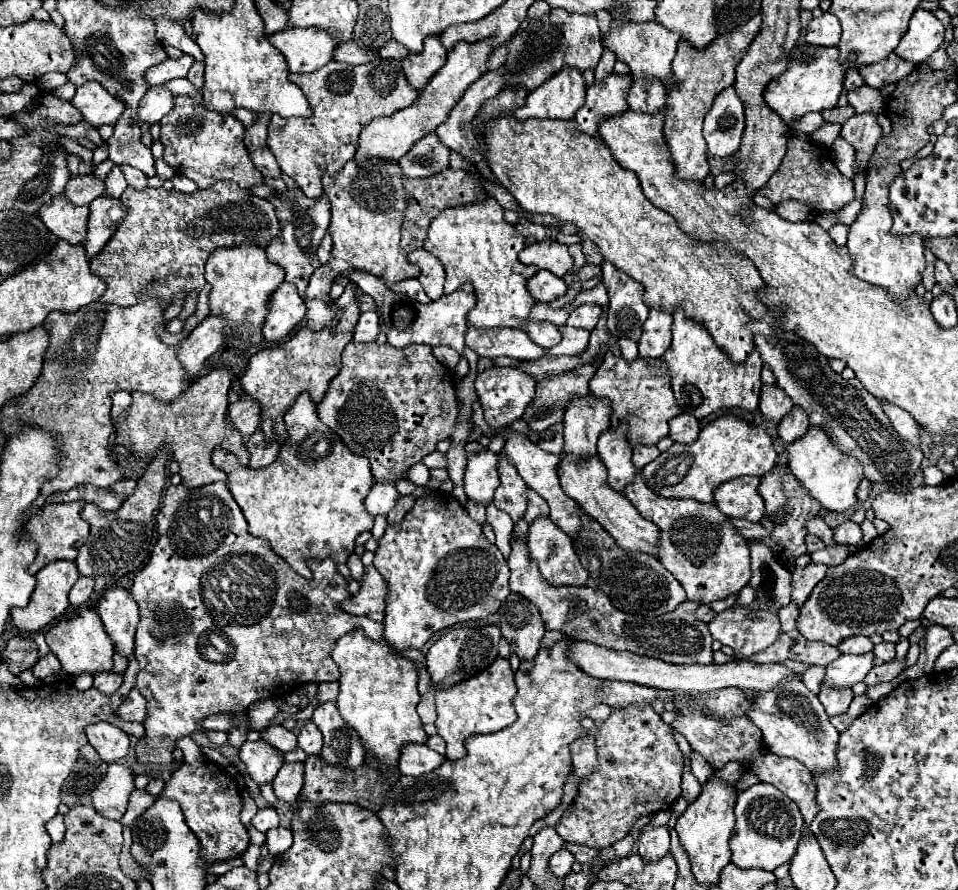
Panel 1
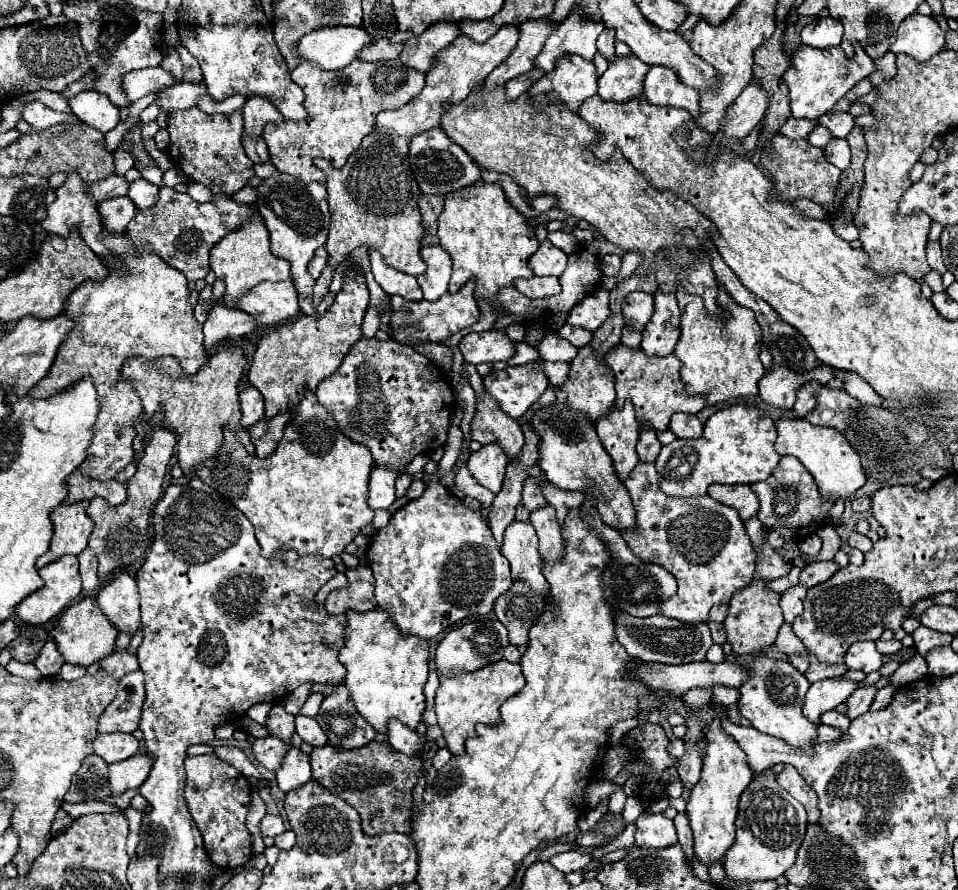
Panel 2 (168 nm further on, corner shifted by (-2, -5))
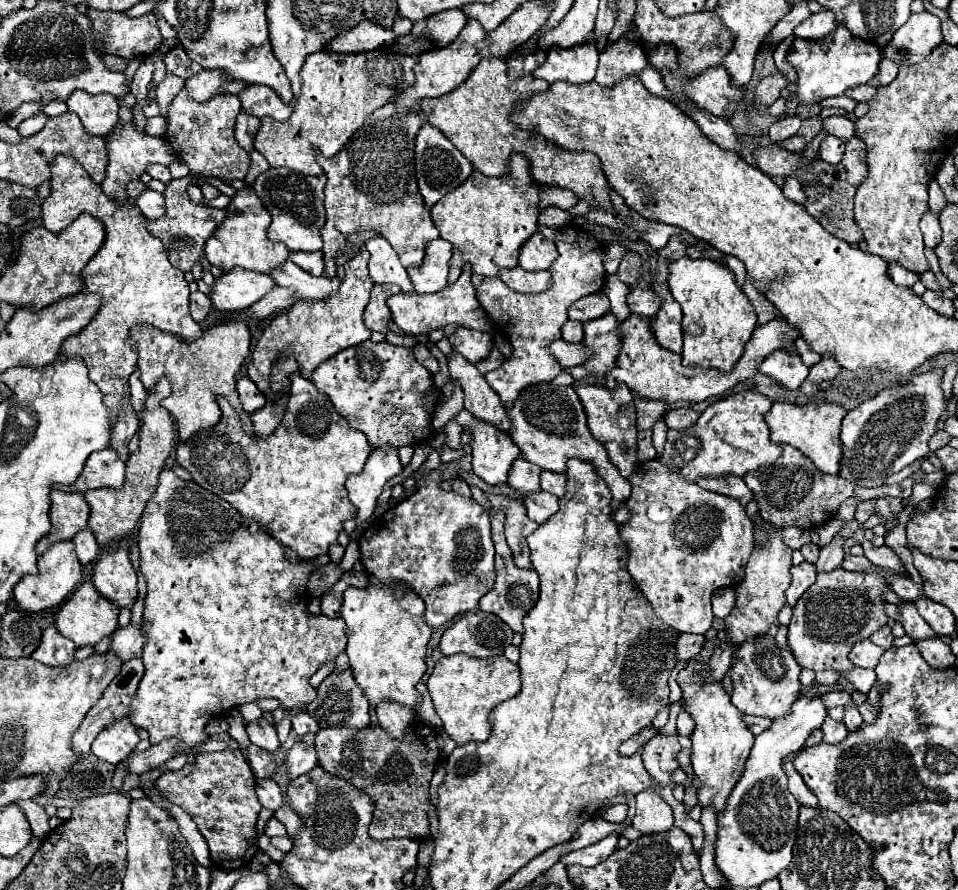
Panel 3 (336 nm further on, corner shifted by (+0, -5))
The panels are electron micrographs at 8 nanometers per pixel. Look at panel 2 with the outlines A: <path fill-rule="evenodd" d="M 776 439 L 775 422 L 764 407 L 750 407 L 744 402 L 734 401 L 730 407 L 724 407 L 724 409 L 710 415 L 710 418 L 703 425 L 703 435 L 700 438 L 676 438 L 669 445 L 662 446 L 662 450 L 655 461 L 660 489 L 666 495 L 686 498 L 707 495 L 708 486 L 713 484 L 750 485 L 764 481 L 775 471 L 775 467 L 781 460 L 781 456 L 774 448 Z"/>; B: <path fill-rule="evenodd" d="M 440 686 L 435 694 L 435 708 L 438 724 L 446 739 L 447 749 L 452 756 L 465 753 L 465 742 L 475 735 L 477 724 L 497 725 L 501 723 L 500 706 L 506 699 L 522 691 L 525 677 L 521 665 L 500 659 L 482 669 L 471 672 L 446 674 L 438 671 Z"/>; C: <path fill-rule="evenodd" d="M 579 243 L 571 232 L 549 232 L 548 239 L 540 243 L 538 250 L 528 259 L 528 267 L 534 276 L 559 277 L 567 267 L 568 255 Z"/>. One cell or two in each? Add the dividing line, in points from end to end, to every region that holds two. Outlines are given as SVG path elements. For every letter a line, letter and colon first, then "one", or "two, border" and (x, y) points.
A: one
B: one
C: two, border (547, 240), (557, 246), (567, 256)

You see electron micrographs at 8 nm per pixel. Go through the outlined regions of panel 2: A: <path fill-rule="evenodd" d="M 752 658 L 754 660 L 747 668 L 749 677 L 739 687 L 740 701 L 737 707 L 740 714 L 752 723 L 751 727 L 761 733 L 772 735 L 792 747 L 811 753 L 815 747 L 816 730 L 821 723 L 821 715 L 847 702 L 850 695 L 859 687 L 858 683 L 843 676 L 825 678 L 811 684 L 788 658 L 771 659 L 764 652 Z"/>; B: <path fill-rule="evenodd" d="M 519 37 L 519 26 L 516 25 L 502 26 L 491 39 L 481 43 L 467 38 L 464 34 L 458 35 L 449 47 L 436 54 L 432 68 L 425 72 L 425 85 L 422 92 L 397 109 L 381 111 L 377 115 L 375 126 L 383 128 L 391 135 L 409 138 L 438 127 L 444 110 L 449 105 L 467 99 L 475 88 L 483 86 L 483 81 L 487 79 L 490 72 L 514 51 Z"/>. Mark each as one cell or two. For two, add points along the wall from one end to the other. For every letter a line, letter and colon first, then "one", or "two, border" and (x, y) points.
A: two, border (810, 683), (801, 703), (801, 712), (817, 725)
B: one

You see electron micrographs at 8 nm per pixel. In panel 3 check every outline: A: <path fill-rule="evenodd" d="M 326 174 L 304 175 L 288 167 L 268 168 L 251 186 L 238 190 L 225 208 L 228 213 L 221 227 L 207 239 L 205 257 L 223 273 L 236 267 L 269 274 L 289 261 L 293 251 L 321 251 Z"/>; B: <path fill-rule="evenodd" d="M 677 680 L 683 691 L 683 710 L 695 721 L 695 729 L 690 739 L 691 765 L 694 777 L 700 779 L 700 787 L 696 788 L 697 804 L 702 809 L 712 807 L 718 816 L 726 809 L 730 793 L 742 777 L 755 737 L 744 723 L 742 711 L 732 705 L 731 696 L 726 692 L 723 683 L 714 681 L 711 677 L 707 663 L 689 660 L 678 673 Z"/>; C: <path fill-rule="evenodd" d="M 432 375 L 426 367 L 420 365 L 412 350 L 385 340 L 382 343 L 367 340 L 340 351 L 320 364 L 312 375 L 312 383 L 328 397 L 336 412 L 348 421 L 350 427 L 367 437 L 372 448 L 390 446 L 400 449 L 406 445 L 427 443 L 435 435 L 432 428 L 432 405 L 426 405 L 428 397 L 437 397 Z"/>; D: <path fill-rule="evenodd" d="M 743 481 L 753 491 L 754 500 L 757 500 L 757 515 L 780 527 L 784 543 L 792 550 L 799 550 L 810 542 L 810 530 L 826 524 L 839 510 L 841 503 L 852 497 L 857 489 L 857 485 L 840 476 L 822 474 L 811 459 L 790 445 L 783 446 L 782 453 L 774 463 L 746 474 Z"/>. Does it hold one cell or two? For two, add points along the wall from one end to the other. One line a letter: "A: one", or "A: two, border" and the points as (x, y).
A: two, border (251, 186), (271, 219), (266, 235), (273, 242), (282, 242), (291, 251)
B: one
C: one
D: two, border (781, 528), (792, 525), (809, 530)

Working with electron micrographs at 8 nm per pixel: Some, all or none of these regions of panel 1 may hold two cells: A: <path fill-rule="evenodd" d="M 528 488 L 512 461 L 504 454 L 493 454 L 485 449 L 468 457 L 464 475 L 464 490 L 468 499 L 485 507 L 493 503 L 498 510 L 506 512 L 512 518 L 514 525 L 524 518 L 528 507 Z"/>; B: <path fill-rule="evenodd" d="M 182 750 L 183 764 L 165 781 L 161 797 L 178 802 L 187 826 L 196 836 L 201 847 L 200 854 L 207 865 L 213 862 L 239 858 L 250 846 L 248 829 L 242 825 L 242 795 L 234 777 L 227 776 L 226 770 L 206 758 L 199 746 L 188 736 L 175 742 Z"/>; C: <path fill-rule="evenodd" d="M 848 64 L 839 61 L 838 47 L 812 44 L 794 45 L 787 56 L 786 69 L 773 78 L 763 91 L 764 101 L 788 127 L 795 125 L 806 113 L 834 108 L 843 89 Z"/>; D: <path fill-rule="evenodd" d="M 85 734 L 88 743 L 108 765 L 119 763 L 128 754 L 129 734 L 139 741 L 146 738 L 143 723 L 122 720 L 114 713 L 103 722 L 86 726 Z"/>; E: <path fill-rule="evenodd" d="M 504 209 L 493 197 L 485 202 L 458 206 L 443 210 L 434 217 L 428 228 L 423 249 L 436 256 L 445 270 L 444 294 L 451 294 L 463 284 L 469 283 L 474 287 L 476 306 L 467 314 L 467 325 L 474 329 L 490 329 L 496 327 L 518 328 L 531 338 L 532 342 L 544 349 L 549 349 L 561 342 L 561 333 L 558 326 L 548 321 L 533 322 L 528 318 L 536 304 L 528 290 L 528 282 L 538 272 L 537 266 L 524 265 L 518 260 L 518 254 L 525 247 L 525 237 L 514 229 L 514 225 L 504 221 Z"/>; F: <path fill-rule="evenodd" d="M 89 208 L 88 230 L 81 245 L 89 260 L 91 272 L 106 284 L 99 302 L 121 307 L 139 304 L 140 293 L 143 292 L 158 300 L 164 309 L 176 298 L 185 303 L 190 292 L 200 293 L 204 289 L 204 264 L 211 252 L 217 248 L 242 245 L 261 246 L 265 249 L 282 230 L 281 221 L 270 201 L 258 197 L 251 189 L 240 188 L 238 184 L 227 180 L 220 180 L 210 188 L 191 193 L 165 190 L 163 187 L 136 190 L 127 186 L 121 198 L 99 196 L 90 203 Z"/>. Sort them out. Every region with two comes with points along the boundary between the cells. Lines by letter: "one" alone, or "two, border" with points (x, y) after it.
A: two, border (497, 454), (496, 470), (499, 483), (494, 490), (493, 502)
B: one
C: one
D: two, border (104, 721), (113, 723), (128, 734)
E: one
F: two, border (119, 198), (124, 213), (123, 218), (105, 244), (89, 261)

